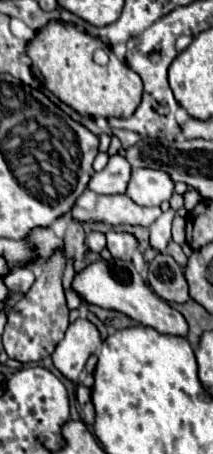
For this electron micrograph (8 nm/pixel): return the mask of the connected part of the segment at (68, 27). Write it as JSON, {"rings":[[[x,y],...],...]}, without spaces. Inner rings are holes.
{"rings":[[[58,20],[48,22],[44,28],[36,32],[34,40],[28,42],[26,54],[32,60],[32,66],[36,66],[44,76],[44,86],[50,92],[54,92],[64,104],[74,108],[78,114],[94,118],[96,116],[126,118],[140,104],[142,96],[140,76],[136,72],[130,72],[130,68],[126,68],[126,64],[118,60],[102,40],[92,38],[86,32],[80,32],[74,24],[64,24]],[[96,48],[108,52],[110,62],[106,66],[94,64],[92,52]]]}

